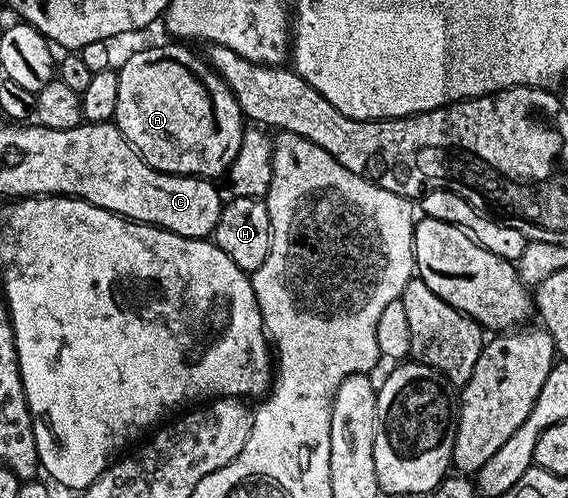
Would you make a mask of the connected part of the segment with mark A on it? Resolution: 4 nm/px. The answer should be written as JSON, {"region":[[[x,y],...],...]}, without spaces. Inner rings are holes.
{"region":[[[178,44],[182,46],[150,46],[147,50],[138,50],[135,54],[130,54],[126,59],[123,60],[122,66],[119,65],[117,67],[118,79],[120,80],[120,89],[118,89],[118,93],[116,95],[116,112],[113,116],[113,123],[117,126],[119,132],[126,137],[127,140],[130,141],[130,146],[135,150],[135,152],[140,155],[140,157],[148,163],[152,168],[156,168],[160,172],[164,172],[165,174],[187,174],[189,178],[208,178],[211,180],[218,180],[218,177],[225,175],[231,164],[236,160],[236,152],[238,151],[238,146],[242,143],[242,136],[244,133],[244,119],[242,117],[242,109],[240,108],[240,104],[236,104],[236,96],[232,96],[232,92],[230,91],[230,85],[227,84],[225,80],[220,77],[213,68],[210,67],[210,63],[206,61],[205,57],[201,53],[197,54],[194,50],[189,50],[189,45],[186,44]]]}

